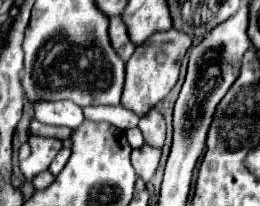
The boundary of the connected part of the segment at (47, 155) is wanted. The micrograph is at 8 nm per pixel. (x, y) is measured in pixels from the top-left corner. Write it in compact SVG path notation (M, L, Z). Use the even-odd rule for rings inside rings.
M32 135L28 139L28 145L30 145L32 153L30 153L28 159L20 161L20 171L24 173L26 179L34 179L38 173L48 171L48 165L56 157L56 153L62 149L62 141L60 139Z

